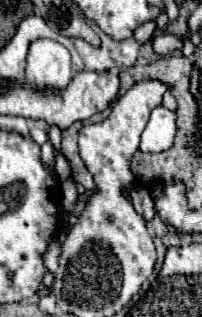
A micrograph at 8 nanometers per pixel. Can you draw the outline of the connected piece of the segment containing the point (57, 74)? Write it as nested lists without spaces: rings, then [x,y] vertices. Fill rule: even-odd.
[[[54,40],[32,42],[26,62],[26,84],[32,90],[64,90],[70,80],[70,52]]]

